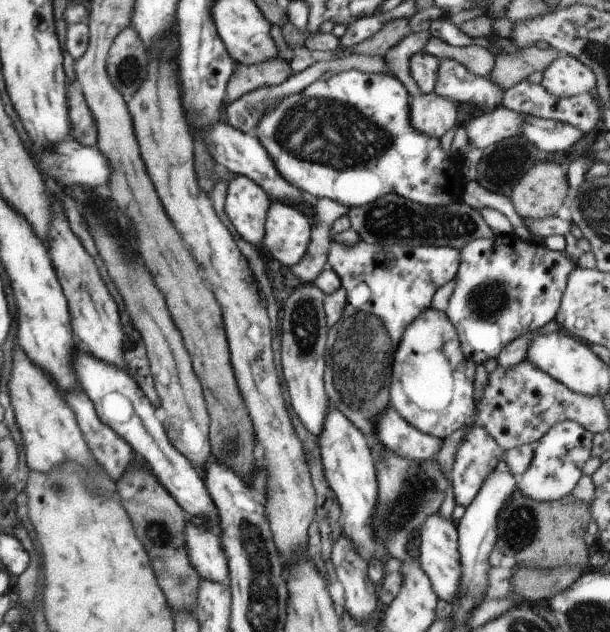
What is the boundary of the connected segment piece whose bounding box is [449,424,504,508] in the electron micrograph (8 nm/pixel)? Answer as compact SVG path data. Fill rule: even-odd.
M467 424L466 434L458 447L451 473L449 473L454 505L465 508L472 503L477 492L480 491L484 479L489 475L489 472L492 472L503 456L504 450L496 444L496 441L488 433L485 433L483 428L480 428L477 424Z

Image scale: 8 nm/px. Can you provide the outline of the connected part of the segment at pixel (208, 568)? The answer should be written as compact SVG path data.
M187 521L185 524L185 548L188 549L189 560L200 577L209 583L228 586L228 559L218 538L213 531L199 528L193 522Z

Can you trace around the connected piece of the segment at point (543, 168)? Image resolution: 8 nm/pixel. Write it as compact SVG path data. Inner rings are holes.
M551 162L532 166L511 189L510 201L523 220L553 217L567 196L561 168Z

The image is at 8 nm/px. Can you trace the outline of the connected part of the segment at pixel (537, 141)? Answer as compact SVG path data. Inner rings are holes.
M533 116L525 118L525 124L519 128L519 132L521 132L519 134L521 138L527 138L531 144L535 144L539 150L545 150L545 152L565 150L585 135L581 130L565 122Z

